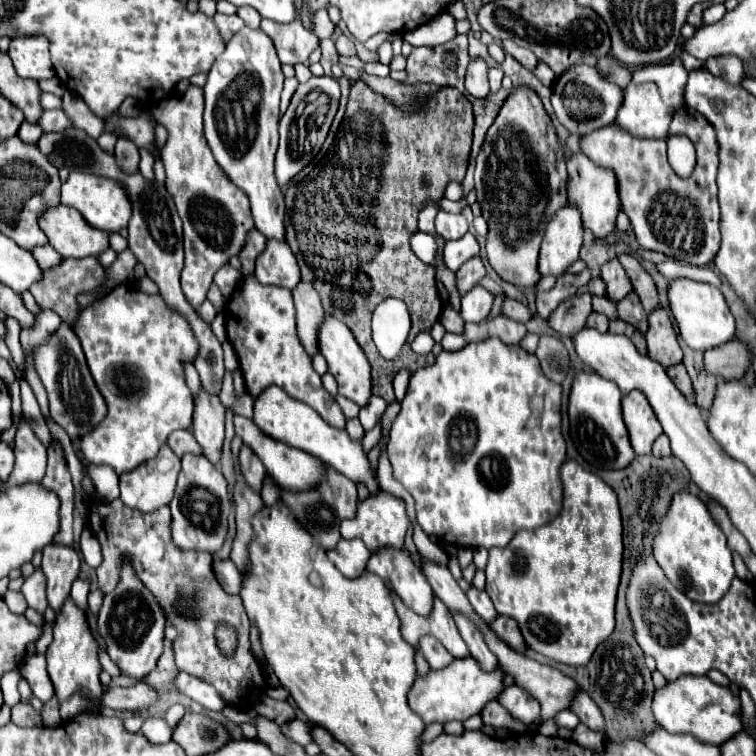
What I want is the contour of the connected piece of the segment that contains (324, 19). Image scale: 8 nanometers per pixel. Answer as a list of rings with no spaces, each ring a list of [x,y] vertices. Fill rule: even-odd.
[[[304,5],[304,11],[302,11],[302,21],[304,21],[304,25],[308,25],[308,29],[310,29],[310,31],[316,31],[316,35],[318,35],[320,39],[332,37],[334,29],[336,29],[336,25],[330,21],[330,17],[328,17],[326,9],[314,15],[314,27],[312,27],[312,25],[310,25],[310,19],[306,17],[306,5]]]

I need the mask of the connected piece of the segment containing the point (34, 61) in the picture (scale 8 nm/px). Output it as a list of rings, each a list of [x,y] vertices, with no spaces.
[[[44,35],[14,37],[10,41],[8,55],[16,67],[16,73],[20,77],[28,77],[36,81],[54,77],[48,47],[50,47],[50,41]]]

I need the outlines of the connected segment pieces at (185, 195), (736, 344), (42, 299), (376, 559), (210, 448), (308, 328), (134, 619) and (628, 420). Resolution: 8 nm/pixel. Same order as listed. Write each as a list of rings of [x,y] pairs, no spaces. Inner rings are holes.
[[[190,85],[182,97],[158,101],[152,109],[152,117],[168,129],[168,141],[160,151],[160,159],[166,169],[168,193],[174,197],[183,223],[182,240],[186,261],[182,269],[182,291],[194,309],[204,303],[214,273],[224,263],[228,263],[232,255],[238,255],[246,233],[254,227],[248,195],[234,187],[208,147],[202,129],[202,113],[204,91],[198,85]]]
[[[732,339],[720,347],[704,351],[704,371],[724,381],[740,379],[750,363],[752,355],[748,351],[746,341]]]
[[[84,257],[84,259],[64,259],[60,267],[44,271],[44,281],[40,285],[34,285],[30,293],[34,295],[36,303],[42,309],[50,309],[60,315],[64,323],[74,327],[78,323],[78,317],[82,313],[82,307],[78,303],[78,295],[82,293],[100,293],[100,289],[108,289],[108,273],[106,267],[100,265],[96,257]]]
[[[384,547],[372,553],[368,561],[368,571],[376,573],[392,585],[396,595],[406,607],[418,615],[428,615],[432,609],[432,589],[428,579],[410,555],[408,549]]]
[[[200,387],[196,399],[194,399],[194,437],[202,445],[204,455],[214,465],[220,461],[222,453],[222,441],[224,441],[224,413],[226,407],[218,399],[218,395],[208,393]]]
[[[300,281],[296,289],[292,289],[294,295],[294,305],[296,305],[296,323],[298,323],[298,337],[308,351],[308,355],[318,353],[316,351],[316,333],[320,327],[320,319],[324,317],[324,309],[320,305],[320,297],[316,289]]]
[[[124,555],[120,565],[120,581],[112,593],[104,595],[104,603],[98,615],[98,635],[104,639],[106,651],[122,675],[142,679],[156,667],[156,661],[162,655],[164,625],[166,621],[160,605],[136,577],[136,569],[132,567],[130,557]]]
[[[632,391],[630,395],[626,395],[622,399],[622,413],[636,455],[650,453],[654,439],[662,435],[662,425],[648,405],[646,395],[640,391]]]

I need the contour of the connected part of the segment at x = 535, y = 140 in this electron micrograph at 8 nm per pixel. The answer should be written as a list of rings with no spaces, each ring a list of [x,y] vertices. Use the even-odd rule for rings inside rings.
[[[520,85],[510,91],[476,157],[474,181],[482,217],[488,221],[486,253],[492,269],[504,281],[534,287],[540,279],[536,261],[544,229],[568,203],[564,147],[534,89]]]

